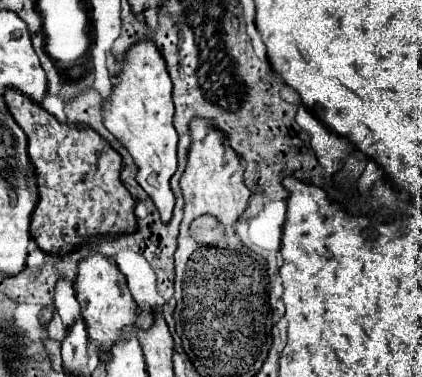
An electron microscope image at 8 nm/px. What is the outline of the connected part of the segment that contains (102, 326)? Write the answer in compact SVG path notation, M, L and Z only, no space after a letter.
M90 252L86 258L78 262L78 276L76 276L76 298L82 306L82 318L88 328L88 336L98 342L98 350L104 356L112 344L118 340L124 326L136 322L136 304L122 278L118 266L102 256L100 252Z

